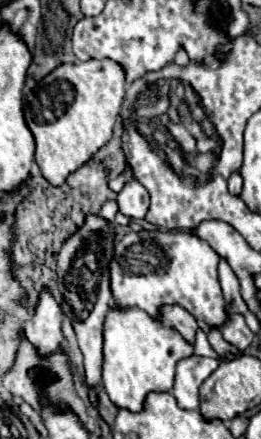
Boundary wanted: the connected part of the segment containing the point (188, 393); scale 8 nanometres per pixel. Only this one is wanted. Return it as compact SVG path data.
M190 355L186 359L180 359L176 365L176 381L172 387L172 395L176 397L178 405L182 409L198 409L200 397L198 389L202 381L218 367L220 361L210 357L198 357Z

